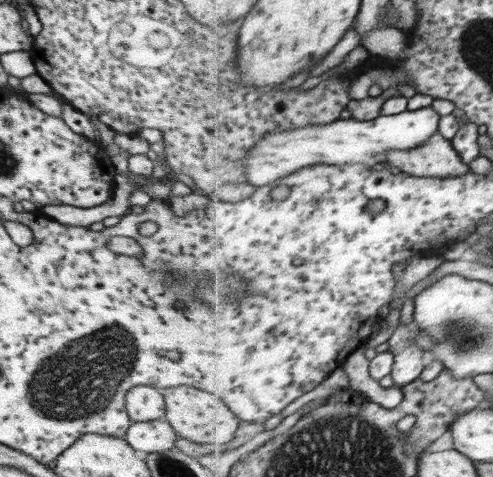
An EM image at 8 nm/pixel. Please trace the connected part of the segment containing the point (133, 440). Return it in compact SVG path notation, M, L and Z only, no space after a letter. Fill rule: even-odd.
M165 418L131 423L124 438L133 450L142 455L174 448L178 436Z

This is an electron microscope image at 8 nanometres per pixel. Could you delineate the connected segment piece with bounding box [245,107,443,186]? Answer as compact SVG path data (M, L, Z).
M434 108L408 110L401 114L382 116L374 121L360 122L353 117L338 120L332 124L314 124L294 130L268 133L252 150L247 162L247 177L254 186L266 186L307 166L319 164L370 164L374 166L374 156L387 154L391 150L409 151L427 143L438 131L442 116Z

